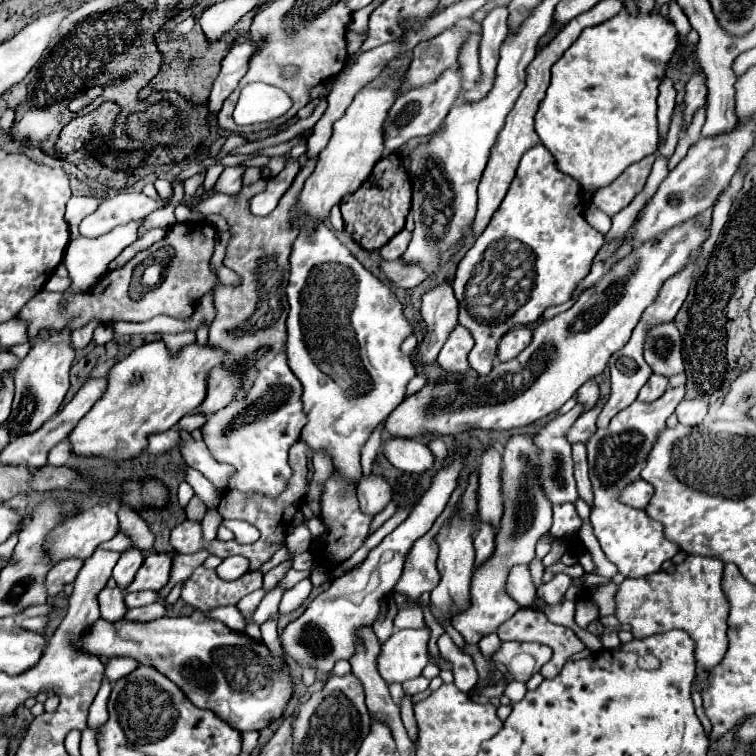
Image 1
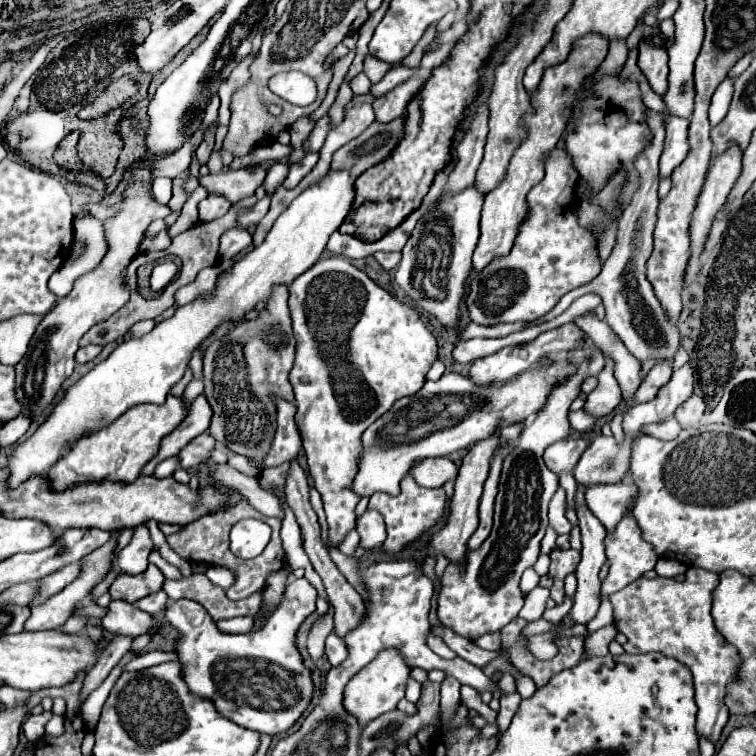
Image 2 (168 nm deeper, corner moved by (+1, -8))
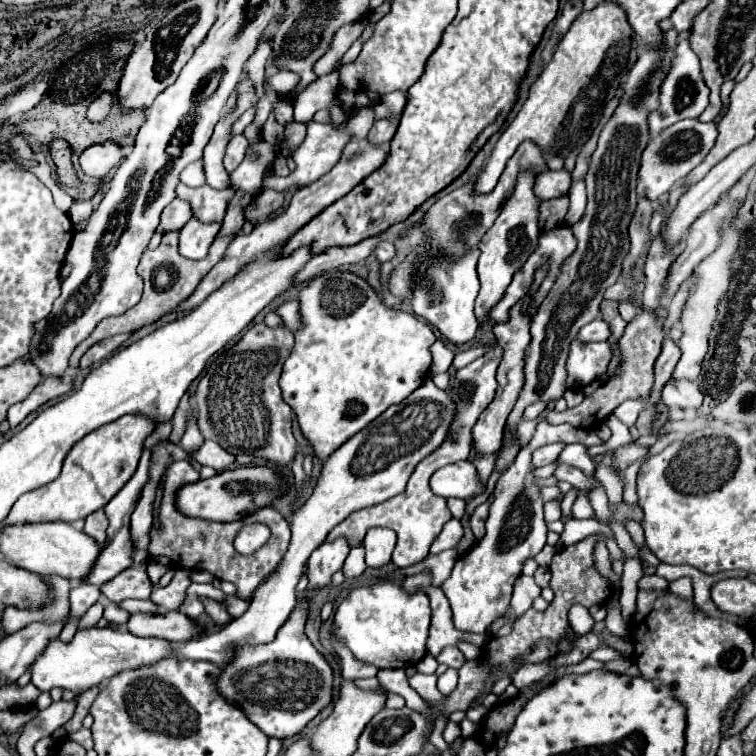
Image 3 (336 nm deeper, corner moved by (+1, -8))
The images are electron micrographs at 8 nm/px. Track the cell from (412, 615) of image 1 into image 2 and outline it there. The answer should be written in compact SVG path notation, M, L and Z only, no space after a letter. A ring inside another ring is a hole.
M430 632L426 640L428 640L428 648L434 650L440 658L456 658L456 654L442 642L442 638L436 638L436 636Z

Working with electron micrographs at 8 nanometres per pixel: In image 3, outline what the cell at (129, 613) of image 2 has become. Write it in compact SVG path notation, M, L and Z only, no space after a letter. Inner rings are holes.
M182 612L168 614L132 614L126 630L136 636L156 636L174 644L190 642L200 634L200 626L196 620L190 620Z

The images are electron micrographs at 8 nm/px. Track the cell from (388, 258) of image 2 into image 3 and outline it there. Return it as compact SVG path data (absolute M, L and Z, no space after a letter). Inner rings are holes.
M382 242L382 244L378 244L374 248L374 254L376 254L376 258L380 262L386 262L386 260L390 260L396 254L396 250L394 250L394 244L392 242Z

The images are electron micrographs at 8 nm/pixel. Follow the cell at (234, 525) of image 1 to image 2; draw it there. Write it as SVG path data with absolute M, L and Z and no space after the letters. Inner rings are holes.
M240 520L230 532L230 550L238 558L256 558L271 538L271 528L260 520Z

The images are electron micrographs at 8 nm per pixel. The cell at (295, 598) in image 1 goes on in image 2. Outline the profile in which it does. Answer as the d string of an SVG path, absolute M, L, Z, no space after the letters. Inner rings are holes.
M306 578L292 580L286 586L286 596L282 596L282 604L278 604L278 608L266 620L262 630L250 634L220 632L214 620L208 616L208 612L198 602L192 600L180 599L167 607L164 621L172 624L180 632L174 644L174 652L178 654L178 662L182 664L182 678L188 690L194 696L210 700L218 714L240 724L242 728L256 730L260 734L270 734L270 736L286 732L302 716L302 712L306 710L312 698L310 672L302 664L302 658L296 650L294 636L298 626L304 622L304 618L316 610L316 596L318 596L316 588Z

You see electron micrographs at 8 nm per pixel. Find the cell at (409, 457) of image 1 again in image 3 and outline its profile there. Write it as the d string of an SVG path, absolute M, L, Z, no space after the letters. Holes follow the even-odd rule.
M470 460L448 464L440 470L436 470L430 478L430 488L434 494L444 498L472 498L482 492L486 492L486 486L480 482L478 472Z

